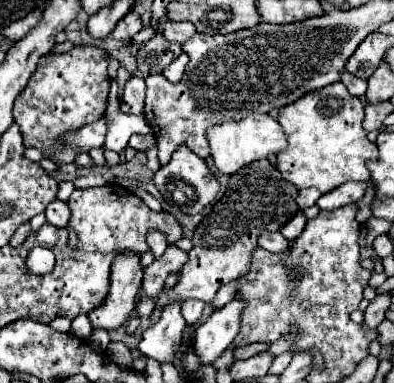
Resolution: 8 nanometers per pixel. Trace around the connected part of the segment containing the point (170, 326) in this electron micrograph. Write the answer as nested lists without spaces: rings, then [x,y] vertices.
[[[173,302],[169,308],[163,310],[159,322],[143,332],[141,342],[137,344],[137,350],[145,356],[151,356],[155,360],[169,362],[175,356],[175,350],[179,350],[183,342],[183,330],[185,320],[181,318],[181,304]]]

